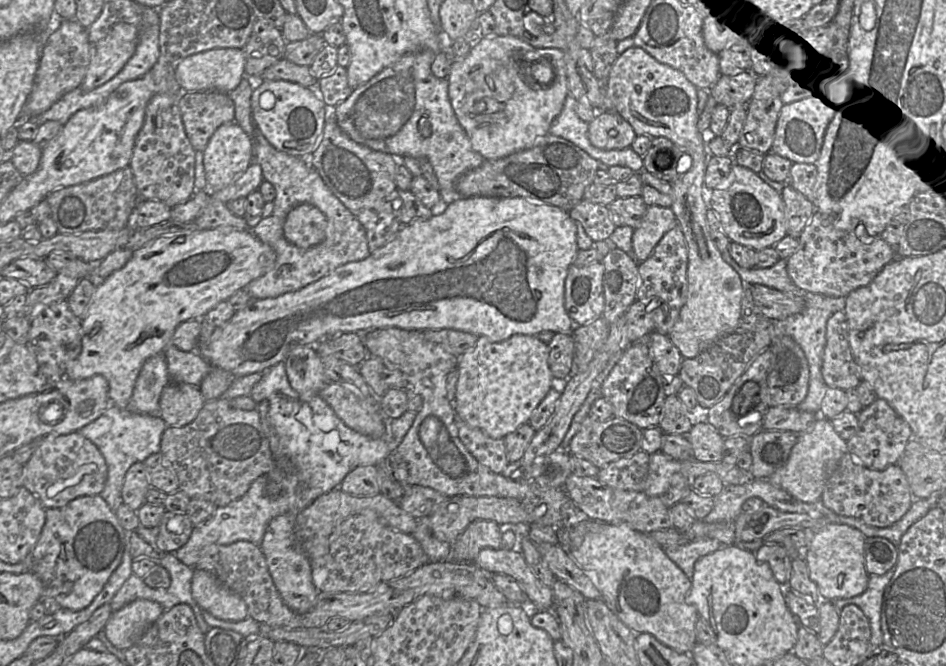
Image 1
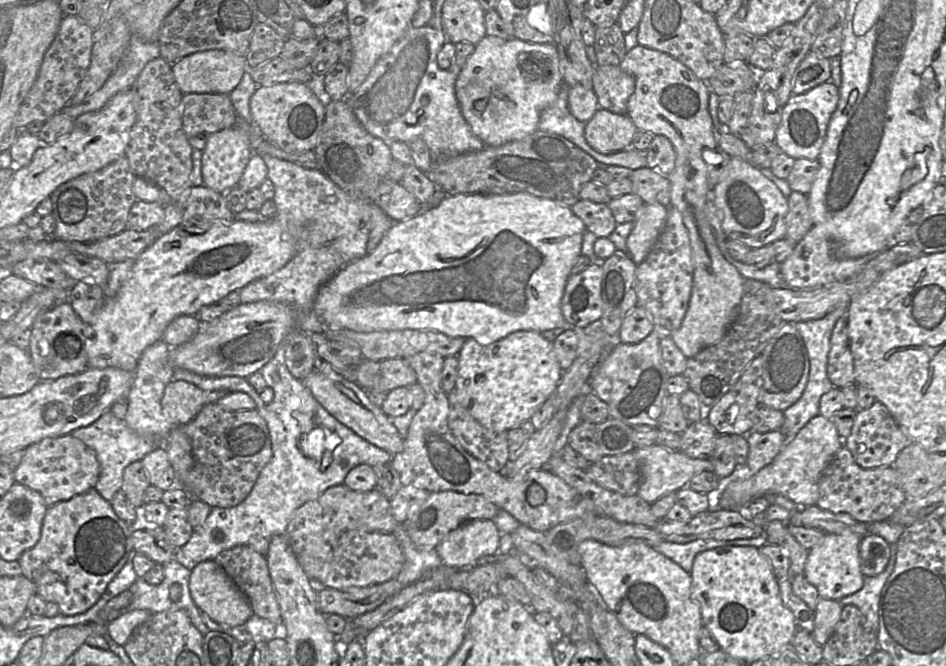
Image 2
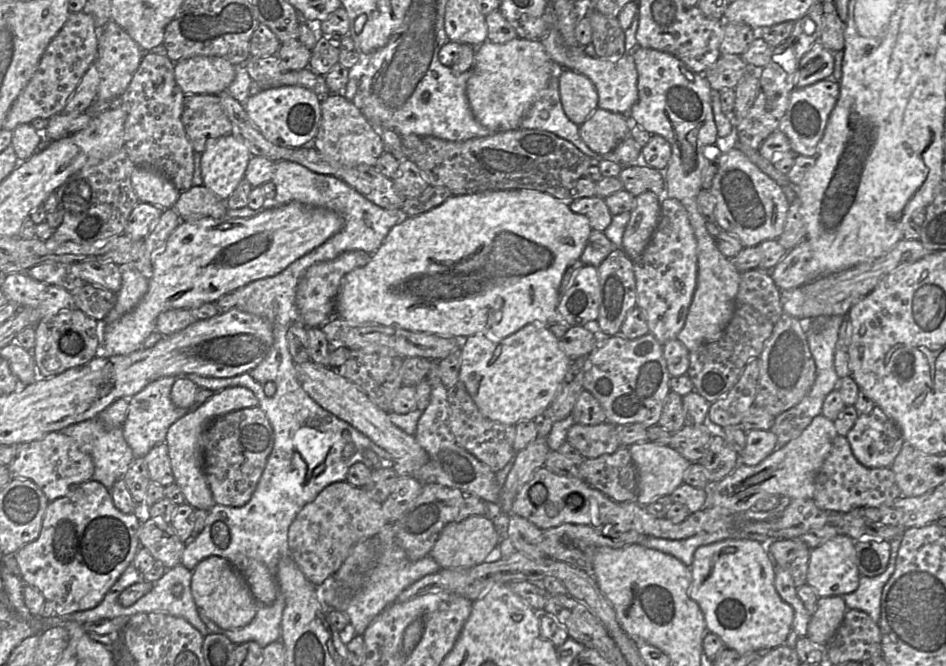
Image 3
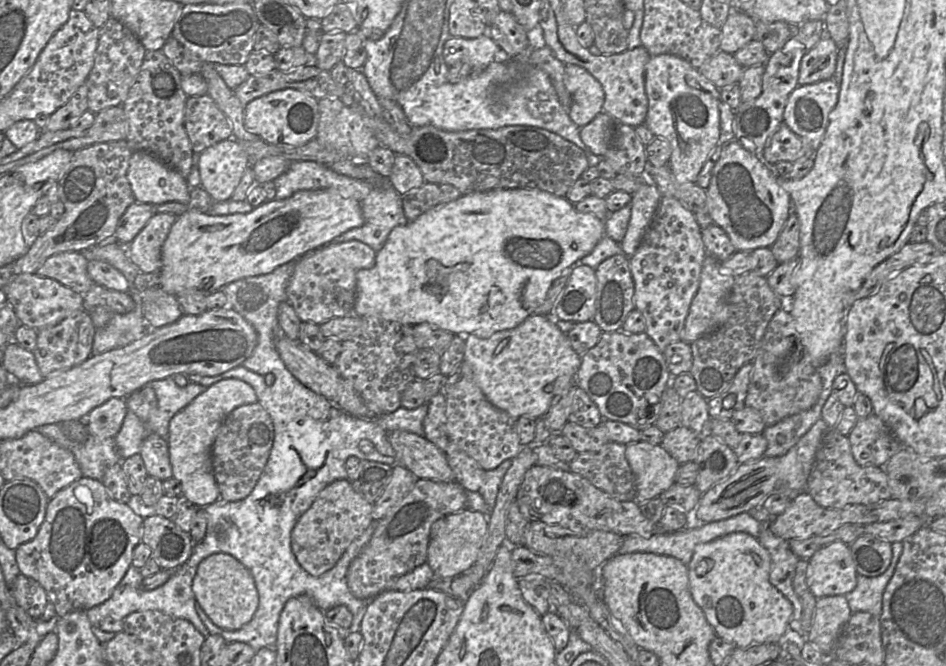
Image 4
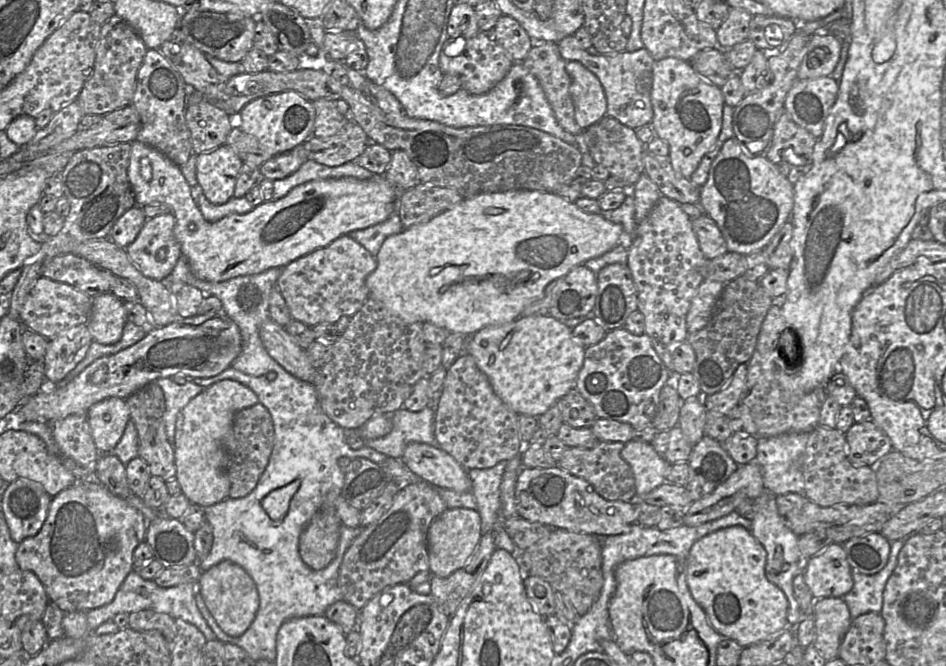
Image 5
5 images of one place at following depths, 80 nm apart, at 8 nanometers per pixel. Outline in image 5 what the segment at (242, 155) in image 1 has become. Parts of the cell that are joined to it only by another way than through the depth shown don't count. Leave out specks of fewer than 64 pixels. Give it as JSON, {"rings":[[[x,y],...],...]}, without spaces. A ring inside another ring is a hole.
{"rings":[[[225,144],[197,156],[197,181],[209,202],[224,204],[233,197],[242,165],[241,158]]]}

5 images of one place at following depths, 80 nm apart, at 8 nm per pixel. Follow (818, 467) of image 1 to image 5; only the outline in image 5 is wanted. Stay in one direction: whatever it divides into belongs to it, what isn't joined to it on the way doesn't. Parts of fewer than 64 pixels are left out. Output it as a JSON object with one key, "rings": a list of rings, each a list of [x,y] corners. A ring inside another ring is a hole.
{"rings":[[[739,465],[731,476],[713,492],[694,501],[684,510],[684,525],[697,526],[723,517],[743,501],[753,501],[765,489],[759,465]]]}

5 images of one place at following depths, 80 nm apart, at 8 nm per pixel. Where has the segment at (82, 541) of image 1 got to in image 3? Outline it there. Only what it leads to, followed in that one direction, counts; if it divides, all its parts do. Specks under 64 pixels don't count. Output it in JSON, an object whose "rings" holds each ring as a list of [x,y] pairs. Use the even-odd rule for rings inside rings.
{"rings":[[[91,479],[76,486],[66,496],[49,502],[38,538],[14,554],[23,583],[55,602],[58,617],[96,607],[132,564],[140,548],[138,531],[144,516],[118,510],[111,492],[98,481]]]}

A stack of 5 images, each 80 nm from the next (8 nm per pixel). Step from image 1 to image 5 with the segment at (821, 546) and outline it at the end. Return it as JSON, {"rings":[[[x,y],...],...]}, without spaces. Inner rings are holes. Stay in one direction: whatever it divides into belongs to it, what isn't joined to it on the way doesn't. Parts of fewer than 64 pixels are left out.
{"rings":[[[836,542],[809,558],[804,577],[816,599],[843,597],[854,586],[845,549]]]}

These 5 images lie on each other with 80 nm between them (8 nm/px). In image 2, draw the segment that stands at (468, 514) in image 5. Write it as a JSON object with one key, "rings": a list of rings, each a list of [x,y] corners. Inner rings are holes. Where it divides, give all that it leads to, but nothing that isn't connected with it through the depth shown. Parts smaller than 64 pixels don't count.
{"rings":[[[492,519],[470,520],[449,532],[435,549],[444,565],[471,568],[498,553],[501,535]]]}

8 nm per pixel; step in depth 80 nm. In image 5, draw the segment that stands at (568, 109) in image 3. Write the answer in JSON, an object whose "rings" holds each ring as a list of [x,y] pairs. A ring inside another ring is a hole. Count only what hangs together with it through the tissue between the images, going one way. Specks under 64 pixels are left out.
{"rings":[[[567,61],[569,92],[573,101],[575,121],[583,129],[606,115],[606,97],[601,82],[578,61]]]}

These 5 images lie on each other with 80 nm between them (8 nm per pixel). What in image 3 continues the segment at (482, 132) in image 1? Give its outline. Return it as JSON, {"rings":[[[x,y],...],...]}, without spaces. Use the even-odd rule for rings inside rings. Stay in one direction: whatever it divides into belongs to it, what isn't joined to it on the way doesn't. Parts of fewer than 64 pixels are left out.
{"rings":[[[516,37],[503,44],[486,40],[476,48],[473,73],[466,85],[474,117],[493,133],[520,128],[529,108],[556,74],[557,66],[541,40]]]}

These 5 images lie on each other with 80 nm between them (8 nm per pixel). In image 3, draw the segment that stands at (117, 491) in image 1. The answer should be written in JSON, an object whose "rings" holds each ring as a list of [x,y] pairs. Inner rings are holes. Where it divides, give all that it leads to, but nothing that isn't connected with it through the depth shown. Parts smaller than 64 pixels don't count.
{"rings":[[[98,417],[72,424],[59,432],[74,439],[79,448],[92,457],[94,462],[92,479],[103,484],[109,491],[118,479],[123,478],[135,459],[132,449],[124,438],[122,427],[107,428]]]}

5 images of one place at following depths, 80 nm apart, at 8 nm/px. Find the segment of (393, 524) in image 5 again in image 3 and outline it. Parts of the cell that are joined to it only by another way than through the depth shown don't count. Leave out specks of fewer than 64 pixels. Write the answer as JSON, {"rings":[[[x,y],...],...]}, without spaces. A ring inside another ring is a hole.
{"rings":[[[436,483],[425,484],[422,493],[394,523],[396,540],[410,560],[420,560],[430,554],[441,531],[448,523],[459,522],[470,516],[484,516],[486,503],[481,498],[456,488]]]}

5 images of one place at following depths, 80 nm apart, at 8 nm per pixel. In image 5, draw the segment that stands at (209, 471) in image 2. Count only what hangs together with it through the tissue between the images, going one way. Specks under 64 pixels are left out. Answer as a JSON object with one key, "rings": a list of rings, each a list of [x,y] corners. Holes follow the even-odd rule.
{"rings":[[[261,403],[236,412],[233,426],[223,438],[223,450],[227,454],[227,476],[230,481],[229,497],[247,496],[256,487],[268,465],[274,446],[274,424],[268,409]]]}

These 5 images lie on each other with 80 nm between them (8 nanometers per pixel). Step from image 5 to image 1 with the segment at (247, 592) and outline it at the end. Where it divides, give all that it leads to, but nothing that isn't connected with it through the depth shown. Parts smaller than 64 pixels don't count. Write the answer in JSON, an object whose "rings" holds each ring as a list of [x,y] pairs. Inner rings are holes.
{"rings":[[[194,570],[191,592],[199,608],[218,619],[236,622],[248,617],[244,600],[208,571]]]}

